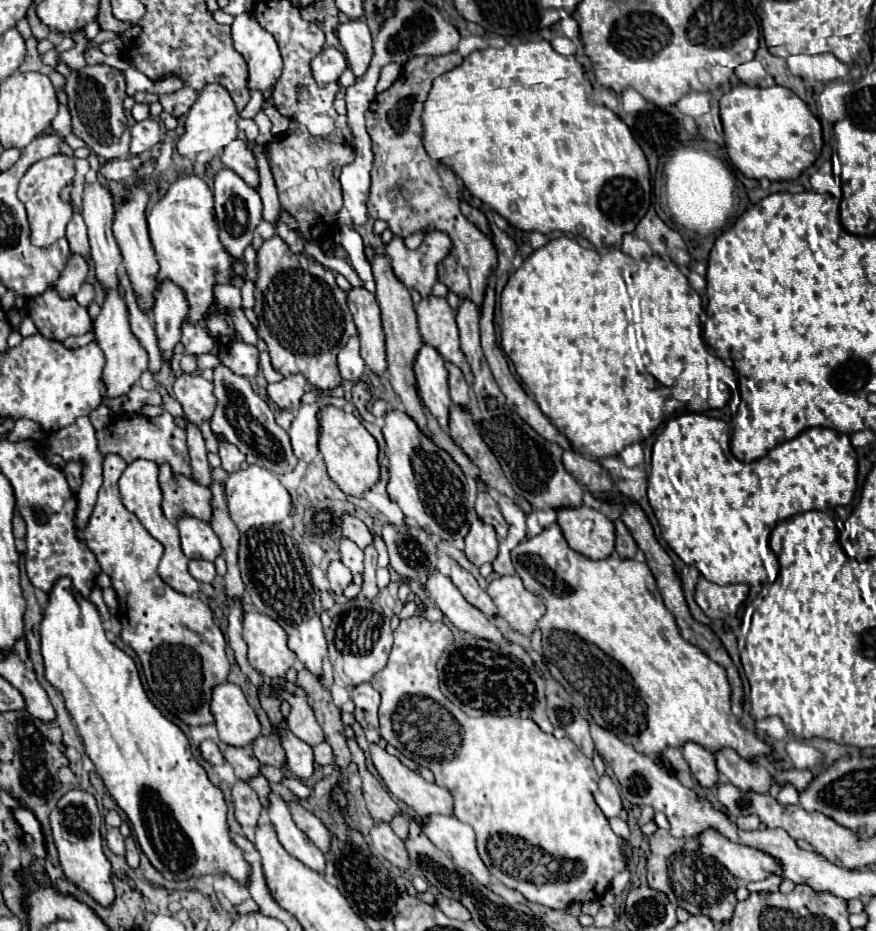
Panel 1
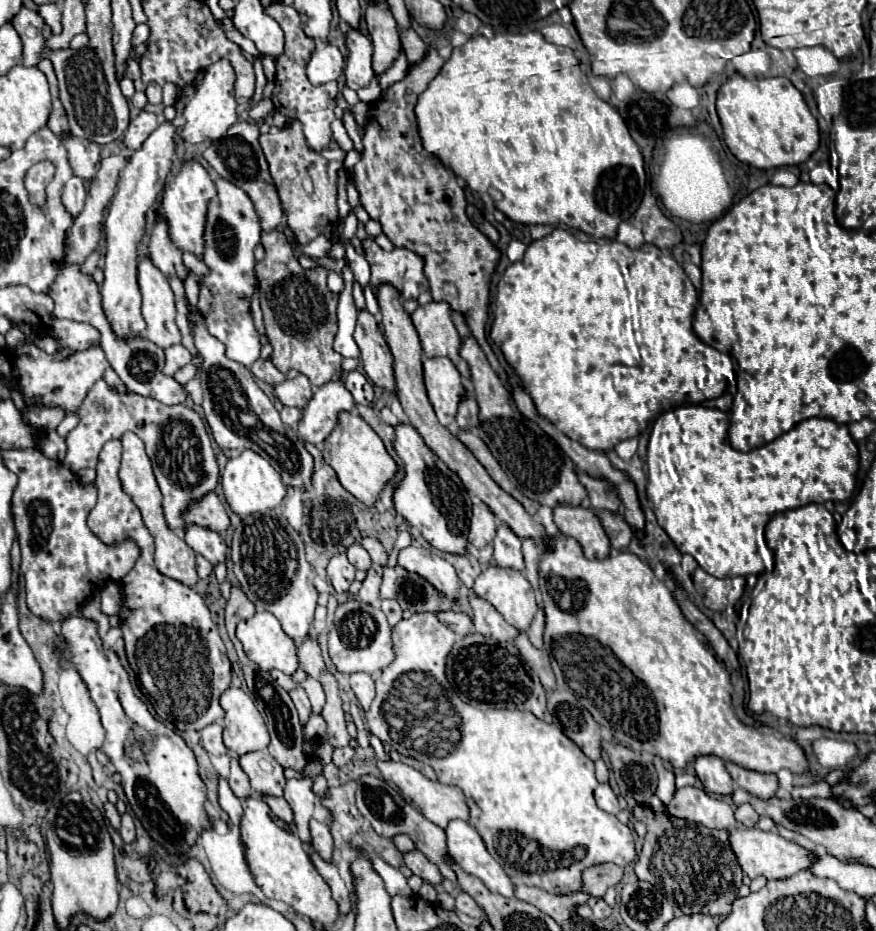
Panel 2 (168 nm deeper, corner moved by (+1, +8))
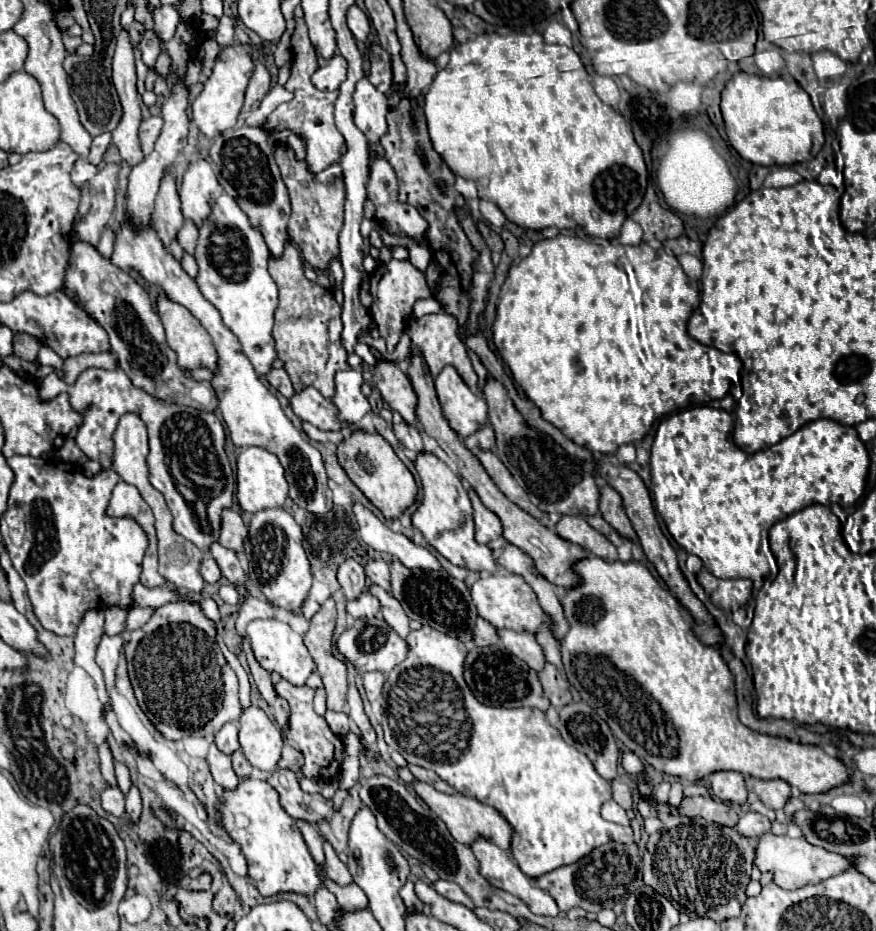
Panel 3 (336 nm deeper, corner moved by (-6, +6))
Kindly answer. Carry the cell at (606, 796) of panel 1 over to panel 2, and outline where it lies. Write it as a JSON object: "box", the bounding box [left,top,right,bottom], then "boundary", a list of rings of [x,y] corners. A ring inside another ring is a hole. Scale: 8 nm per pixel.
{"box":[594,784,620,816],"boundary":[[[600,784],[600,786],[594,790],[594,796],[596,796],[596,804],[598,804],[598,808],[602,808],[604,812],[614,814],[614,816],[620,812],[616,794],[612,792],[612,788],[610,788],[608,784]]]}

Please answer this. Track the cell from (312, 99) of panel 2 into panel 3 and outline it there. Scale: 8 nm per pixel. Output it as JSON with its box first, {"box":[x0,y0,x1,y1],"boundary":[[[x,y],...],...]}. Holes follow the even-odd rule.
{"box":[265,18,345,172],"boundary":[[[295,18],[295,30],[291,34],[291,48],[293,48],[293,64],[291,64],[291,76],[289,76],[285,88],[289,92],[293,92],[295,96],[291,102],[277,106],[269,114],[269,118],[265,122],[265,130],[277,132],[277,130],[289,128],[289,130],[297,132],[299,136],[303,136],[307,142],[307,164],[309,164],[311,172],[321,172],[339,160],[341,146],[345,142],[333,120],[333,106],[335,106],[339,92],[321,92],[311,84],[311,74],[319,68],[319,62],[317,62],[315,48],[309,42],[307,26],[305,26],[303,18]]]}

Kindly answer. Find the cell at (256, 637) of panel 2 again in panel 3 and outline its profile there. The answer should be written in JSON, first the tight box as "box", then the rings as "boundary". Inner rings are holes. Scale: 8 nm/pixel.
{"box":[247,618,315,686],"boundary":[[[269,618],[269,620],[253,620],[247,626],[247,636],[251,640],[251,648],[255,652],[257,662],[265,670],[281,674],[291,684],[297,684],[297,686],[305,684],[305,680],[309,678],[309,674],[313,672],[315,666],[313,666],[313,660],[311,660],[309,650],[303,644],[303,638],[289,624],[279,622],[275,618]]]}

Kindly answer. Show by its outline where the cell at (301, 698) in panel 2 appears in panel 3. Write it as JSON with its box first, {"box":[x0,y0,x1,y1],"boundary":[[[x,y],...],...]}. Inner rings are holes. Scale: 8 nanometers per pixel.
{"box":[275,680,343,780],"boundary":[[[287,680],[277,682],[275,690],[291,706],[291,730],[289,730],[289,736],[287,736],[287,744],[291,744],[293,748],[303,752],[303,758],[305,758],[303,774],[309,776],[309,778],[319,778],[319,780],[335,778],[339,774],[339,766],[343,762],[343,740],[331,732],[325,718],[315,714],[315,710],[313,710],[315,690],[309,688],[309,686],[295,686]]]}

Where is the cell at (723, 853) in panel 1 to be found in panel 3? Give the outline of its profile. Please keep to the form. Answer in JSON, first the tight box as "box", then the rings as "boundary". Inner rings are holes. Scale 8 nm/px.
{"box":[753,832,851,890],"boundary":[[[765,832],[759,838],[759,844],[755,848],[755,860],[753,864],[765,874],[765,872],[773,872],[773,882],[785,890],[797,890],[801,886],[807,884],[817,884],[825,878],[831,878],[835,874],[841,874],[843,870],[847,870],[851,866],[851,862],[839,854],[827,852],[821,846],[813,846],[809,844],[803,836],[775,836],[773,832]]]}

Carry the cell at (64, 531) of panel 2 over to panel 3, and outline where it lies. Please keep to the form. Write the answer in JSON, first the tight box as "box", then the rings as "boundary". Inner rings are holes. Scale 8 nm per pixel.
{"box":[1,456,147,636],"boundary":[[[11,456],[7,464],[15,472],[15,482],[9,494],[9,510],[1,518],[1,536],[15,570],[27,584],[27,594],[41,626],[59,636],[73,636],[87,610],[103,606],[129,608],[133,602],[131,588],[141,574],[147,536],[135,520],[109,518],[105,514],[119,474],[115,470],[101,470],[97,476],[89,478],[77,464],[61,460],[53,464],[47,458],[33,456]]]}

